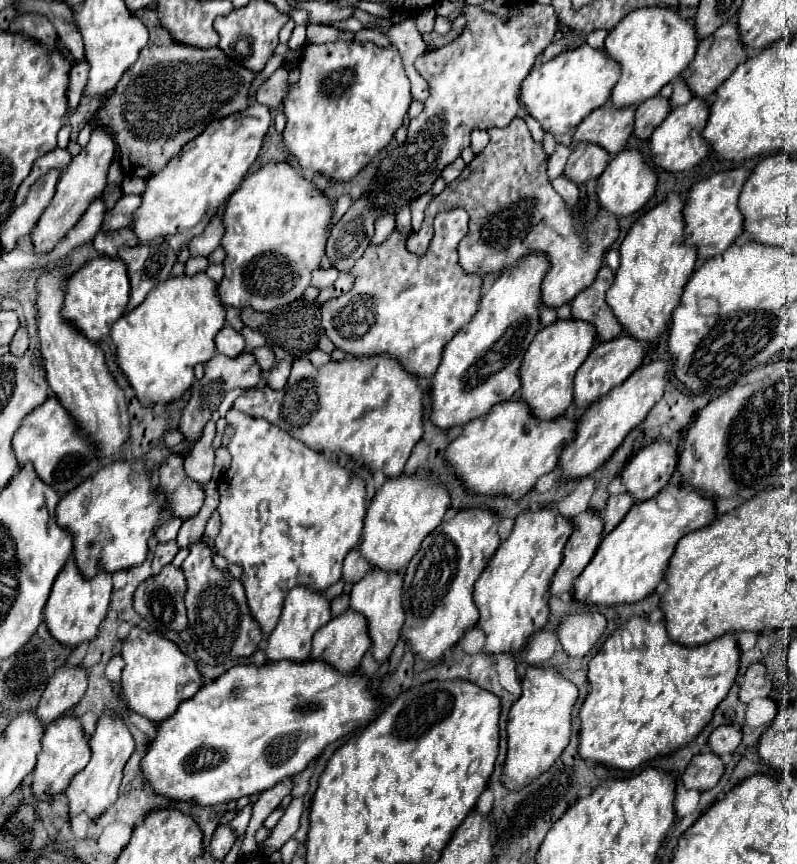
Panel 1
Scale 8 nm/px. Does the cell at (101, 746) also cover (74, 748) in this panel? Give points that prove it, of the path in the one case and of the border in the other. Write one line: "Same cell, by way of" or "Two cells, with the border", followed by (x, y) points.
Two cells, with the border (65, 792), (68, 789), (68, 786), (70, 785), (70, 780), (78, 772), (80, 772), (80, 770), (83, 770), (90, 761), (91, 748), (89, 739)

